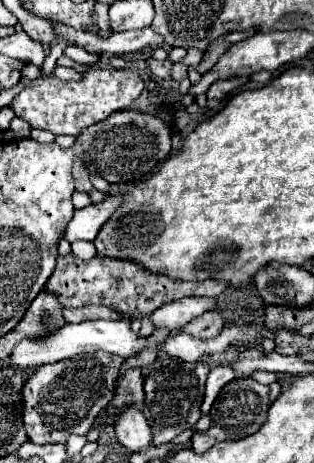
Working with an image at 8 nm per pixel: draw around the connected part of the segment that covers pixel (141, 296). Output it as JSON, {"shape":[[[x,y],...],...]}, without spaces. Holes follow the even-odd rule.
{"shape":[[[73,252],[65,256],[57,256],[55,270],[47,282],[47,288],[61,296],[61,304],[65,306],[87,306],[87,304],[105,304],[117,312],[127,316],[145,316],[151,314],[161,304],[181,300],[185,296],[219,296],[229,284],[223,280],[203,280],[203,282],[183,282],[173,280],[165,274],[151,274],[141,264],[119,258],[93,256],[91,260],[81,260]],[[69,290],[69,292],[61,292]]]}

